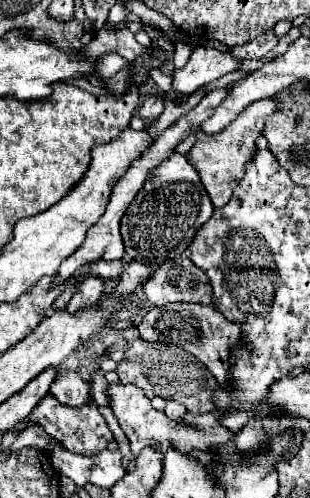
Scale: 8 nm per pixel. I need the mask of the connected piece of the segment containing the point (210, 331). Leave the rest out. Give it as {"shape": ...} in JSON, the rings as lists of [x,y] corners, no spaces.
{"shape":[[[176,302],[158,306],[146,312],[144,320],[138,326],[140,338],[148,342],[170,342],[178,340],[178,344],[194,354],[218,380],[220,386],[226,386],[228,380],[228,350],[236,348],[240,344],[240,328],[234,322],[228,322],[216,308],[196,304],[196,302]]]}

